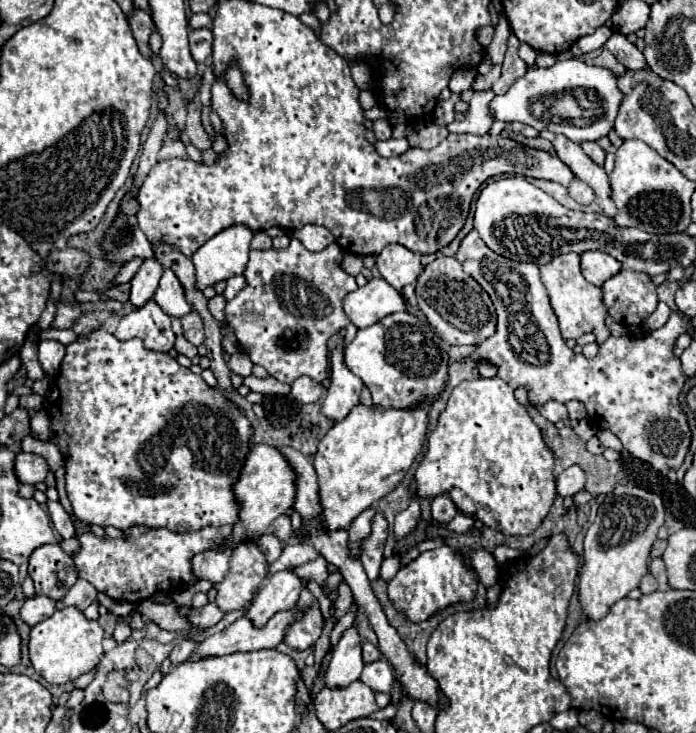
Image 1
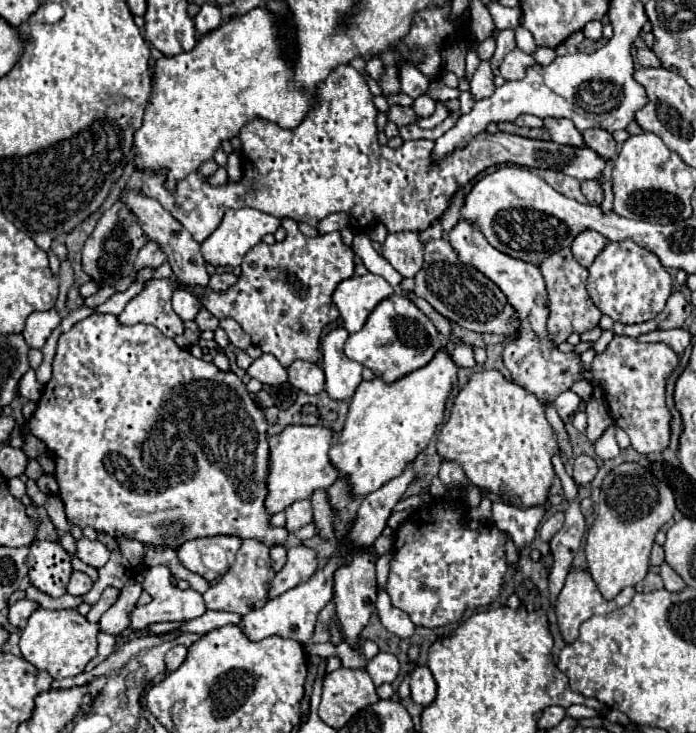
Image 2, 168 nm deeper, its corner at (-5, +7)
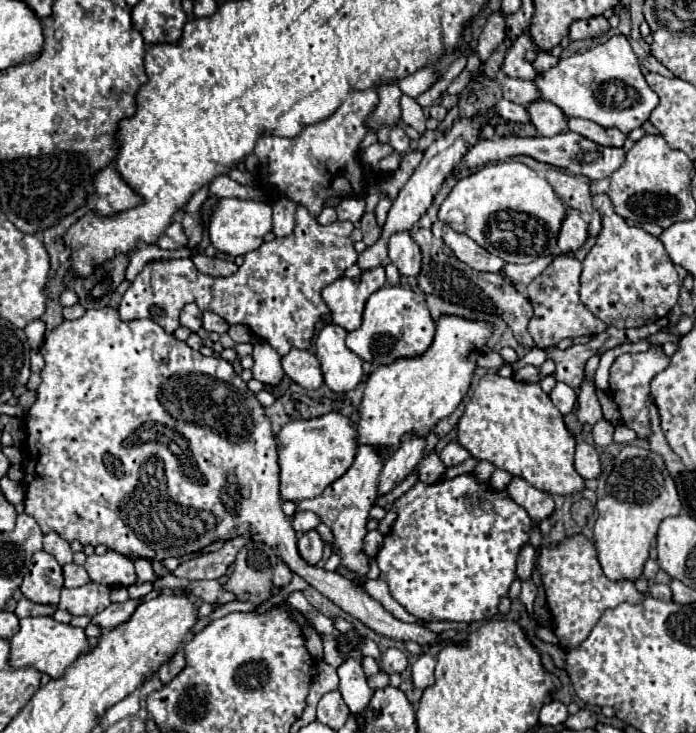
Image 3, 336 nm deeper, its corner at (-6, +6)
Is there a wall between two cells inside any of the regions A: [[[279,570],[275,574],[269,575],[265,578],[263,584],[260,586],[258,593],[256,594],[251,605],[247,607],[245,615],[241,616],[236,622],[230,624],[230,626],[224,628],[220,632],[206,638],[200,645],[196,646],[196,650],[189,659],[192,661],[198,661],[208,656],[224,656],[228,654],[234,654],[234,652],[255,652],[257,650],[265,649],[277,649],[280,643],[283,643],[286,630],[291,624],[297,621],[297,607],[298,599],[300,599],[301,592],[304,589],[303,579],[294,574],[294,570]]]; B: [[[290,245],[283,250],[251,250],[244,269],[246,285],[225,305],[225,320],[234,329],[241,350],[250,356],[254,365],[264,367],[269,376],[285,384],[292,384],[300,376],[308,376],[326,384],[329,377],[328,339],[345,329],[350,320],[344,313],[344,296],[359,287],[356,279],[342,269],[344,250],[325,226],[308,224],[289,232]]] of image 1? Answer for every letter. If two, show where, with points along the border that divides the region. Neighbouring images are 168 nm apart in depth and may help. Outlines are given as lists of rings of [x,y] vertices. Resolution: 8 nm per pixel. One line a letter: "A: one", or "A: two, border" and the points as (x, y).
A: two, border (294, 609), (279, 609), (259, 626), (256, 626), (245, 614)
B: two, border (291, 237), (295, 237), (307, 249), (312, 251), (319, 251), (332, 241), (334, 242)

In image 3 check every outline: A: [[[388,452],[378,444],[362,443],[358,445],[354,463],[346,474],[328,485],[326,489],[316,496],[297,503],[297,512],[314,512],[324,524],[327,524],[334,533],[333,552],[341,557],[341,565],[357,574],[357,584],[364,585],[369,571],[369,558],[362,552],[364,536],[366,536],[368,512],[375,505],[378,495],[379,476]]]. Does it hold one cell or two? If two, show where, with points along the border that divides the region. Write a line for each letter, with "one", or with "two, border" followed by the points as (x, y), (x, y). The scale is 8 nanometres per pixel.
A: one

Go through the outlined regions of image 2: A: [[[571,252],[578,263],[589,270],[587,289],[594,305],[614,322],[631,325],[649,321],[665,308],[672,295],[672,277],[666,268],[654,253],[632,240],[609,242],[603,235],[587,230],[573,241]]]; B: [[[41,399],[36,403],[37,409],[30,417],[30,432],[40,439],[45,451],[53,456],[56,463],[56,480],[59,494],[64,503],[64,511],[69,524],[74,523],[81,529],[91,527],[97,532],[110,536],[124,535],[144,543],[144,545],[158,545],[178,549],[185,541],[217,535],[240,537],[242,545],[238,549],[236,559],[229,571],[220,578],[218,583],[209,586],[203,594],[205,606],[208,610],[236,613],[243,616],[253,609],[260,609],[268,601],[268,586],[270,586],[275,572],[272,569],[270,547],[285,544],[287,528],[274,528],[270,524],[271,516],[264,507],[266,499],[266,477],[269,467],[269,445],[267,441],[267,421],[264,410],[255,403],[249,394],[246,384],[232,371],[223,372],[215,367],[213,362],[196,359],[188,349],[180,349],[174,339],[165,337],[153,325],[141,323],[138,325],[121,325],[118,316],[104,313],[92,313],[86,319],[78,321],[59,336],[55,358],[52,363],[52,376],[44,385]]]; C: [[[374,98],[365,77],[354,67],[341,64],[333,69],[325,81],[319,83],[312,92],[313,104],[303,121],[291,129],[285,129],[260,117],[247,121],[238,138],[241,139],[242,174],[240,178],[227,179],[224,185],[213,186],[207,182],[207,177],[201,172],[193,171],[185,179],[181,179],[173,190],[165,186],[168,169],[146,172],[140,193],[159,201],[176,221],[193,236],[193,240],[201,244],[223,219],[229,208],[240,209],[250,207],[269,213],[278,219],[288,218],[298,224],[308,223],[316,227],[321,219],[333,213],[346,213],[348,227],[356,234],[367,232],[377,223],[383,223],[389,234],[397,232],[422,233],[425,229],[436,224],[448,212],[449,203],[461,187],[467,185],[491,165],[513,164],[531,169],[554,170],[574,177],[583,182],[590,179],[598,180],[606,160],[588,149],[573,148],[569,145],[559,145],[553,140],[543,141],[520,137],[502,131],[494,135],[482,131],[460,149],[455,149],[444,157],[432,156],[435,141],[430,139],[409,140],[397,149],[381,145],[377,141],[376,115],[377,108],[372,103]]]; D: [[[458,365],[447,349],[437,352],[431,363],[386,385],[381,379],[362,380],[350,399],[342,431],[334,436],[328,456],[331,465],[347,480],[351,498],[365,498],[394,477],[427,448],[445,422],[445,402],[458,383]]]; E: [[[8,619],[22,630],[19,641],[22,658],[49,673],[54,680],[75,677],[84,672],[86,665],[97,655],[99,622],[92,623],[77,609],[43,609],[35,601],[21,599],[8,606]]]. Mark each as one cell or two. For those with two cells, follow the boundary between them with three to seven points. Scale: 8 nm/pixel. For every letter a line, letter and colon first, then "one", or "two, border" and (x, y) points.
A: two, border (609, 242), (598, 255), (587, 267)
B: two, border (242, 540), (244, 538), (256, 537), (269, 547)
C: one
D: one
E: two, border (40, 608), (37, 608), (28, 617), (23, 629)

